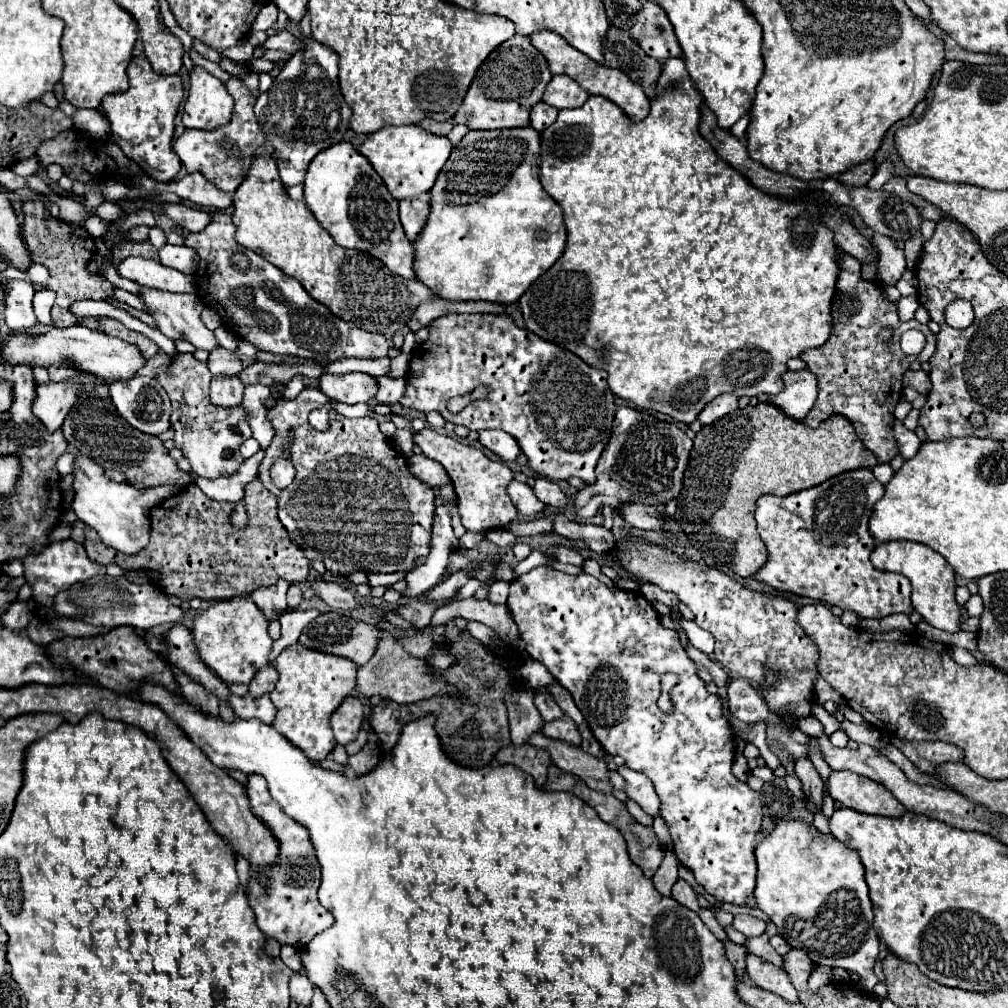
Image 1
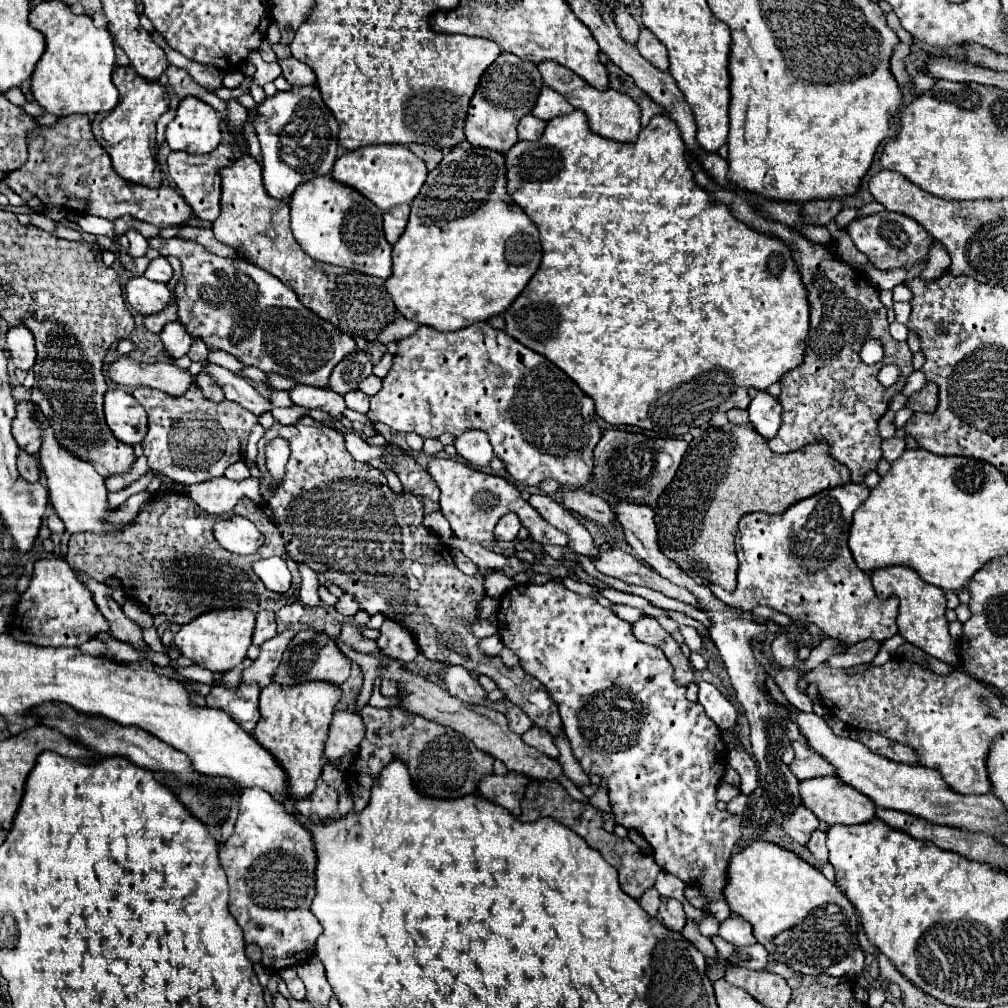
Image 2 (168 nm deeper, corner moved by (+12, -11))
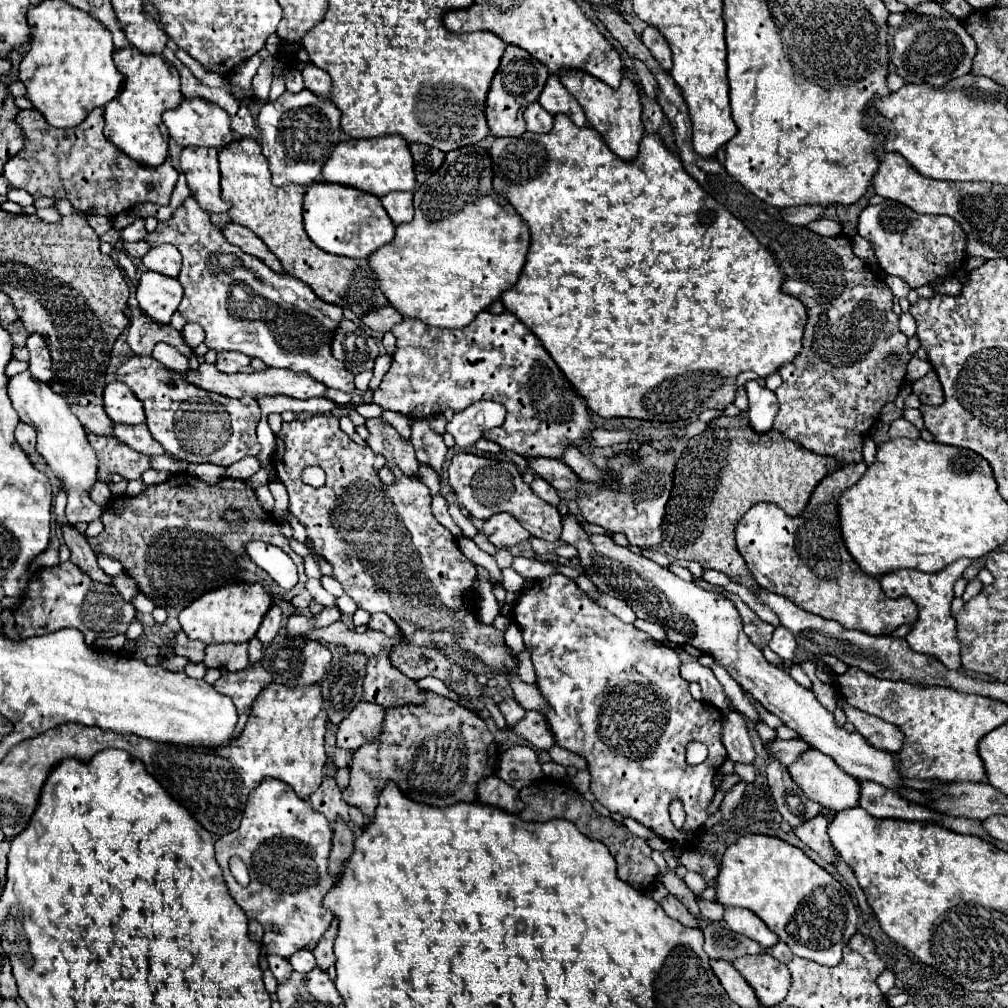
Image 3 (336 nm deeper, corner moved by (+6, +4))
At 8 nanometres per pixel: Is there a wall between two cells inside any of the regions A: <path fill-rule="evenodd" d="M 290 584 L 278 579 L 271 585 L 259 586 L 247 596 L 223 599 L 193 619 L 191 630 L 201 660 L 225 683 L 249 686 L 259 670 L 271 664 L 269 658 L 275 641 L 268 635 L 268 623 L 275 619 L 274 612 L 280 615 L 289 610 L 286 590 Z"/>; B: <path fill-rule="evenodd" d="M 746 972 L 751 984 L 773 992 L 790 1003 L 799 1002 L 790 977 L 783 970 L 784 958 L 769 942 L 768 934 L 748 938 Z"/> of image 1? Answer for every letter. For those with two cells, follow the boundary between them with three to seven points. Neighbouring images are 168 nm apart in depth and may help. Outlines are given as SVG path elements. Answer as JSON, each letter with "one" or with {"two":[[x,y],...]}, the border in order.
{"A":{"two":[[249,595],[258,608],[268,621]]},"B":{"two":[[749,953],[751,952],[766,961],[782,967]]}}

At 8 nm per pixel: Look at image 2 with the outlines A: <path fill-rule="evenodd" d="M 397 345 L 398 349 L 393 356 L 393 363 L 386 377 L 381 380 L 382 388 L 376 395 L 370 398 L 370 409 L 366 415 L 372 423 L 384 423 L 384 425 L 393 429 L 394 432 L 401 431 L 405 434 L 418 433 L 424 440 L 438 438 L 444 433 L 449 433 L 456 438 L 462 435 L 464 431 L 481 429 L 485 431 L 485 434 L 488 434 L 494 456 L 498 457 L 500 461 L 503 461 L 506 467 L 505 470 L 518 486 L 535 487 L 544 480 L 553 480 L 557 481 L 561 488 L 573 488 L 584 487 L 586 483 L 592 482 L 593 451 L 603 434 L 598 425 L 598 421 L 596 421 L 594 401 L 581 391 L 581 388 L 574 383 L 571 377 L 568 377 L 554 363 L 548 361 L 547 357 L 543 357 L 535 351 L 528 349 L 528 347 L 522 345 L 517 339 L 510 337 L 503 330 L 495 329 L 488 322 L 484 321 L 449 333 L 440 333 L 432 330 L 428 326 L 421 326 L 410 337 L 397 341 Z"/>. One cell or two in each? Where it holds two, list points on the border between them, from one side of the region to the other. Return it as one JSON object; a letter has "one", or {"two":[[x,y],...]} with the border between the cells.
{"A":"one"}

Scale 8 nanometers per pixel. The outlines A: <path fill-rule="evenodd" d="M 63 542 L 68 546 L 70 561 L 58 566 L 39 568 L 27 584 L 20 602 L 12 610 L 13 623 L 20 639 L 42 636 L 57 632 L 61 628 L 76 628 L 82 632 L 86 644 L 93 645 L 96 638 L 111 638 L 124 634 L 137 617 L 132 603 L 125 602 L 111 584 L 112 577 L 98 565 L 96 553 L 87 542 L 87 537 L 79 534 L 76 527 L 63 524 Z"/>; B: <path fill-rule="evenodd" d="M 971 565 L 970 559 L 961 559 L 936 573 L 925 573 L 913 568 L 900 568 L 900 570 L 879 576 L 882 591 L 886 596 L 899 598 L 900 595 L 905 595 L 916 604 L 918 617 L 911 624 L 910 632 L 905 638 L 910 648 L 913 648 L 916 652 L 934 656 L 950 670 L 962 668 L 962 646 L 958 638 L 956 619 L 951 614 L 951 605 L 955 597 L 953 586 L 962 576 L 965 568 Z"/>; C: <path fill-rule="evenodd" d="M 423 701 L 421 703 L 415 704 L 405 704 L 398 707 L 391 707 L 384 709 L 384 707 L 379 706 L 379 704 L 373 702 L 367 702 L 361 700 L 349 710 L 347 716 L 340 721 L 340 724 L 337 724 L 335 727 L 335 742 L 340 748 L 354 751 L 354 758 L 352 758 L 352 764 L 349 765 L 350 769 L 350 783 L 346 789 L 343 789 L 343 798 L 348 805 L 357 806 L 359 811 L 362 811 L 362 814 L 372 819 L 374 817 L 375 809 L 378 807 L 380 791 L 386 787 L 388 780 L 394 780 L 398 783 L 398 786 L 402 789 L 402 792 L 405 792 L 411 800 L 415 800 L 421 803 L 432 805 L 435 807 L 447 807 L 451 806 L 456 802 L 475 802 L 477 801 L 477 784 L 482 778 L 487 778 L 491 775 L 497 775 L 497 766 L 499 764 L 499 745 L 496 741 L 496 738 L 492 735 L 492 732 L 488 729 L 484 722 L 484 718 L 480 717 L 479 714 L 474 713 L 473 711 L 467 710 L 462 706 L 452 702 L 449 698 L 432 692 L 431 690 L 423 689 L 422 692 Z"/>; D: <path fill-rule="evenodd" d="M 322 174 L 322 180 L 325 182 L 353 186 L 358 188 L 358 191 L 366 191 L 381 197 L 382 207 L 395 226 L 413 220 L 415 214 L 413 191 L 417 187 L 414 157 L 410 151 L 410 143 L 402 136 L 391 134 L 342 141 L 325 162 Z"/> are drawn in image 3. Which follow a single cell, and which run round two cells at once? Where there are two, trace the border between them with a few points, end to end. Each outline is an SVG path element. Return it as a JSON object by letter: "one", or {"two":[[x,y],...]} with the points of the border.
{"A":{"two":[[70,561],[75,563],[92,579],[110,583]]},"B":"one","C":{"two":[[385,709],[378,734],[354,751]]},"D":{"two":[[412,191],[390,191],[380,196]]}}

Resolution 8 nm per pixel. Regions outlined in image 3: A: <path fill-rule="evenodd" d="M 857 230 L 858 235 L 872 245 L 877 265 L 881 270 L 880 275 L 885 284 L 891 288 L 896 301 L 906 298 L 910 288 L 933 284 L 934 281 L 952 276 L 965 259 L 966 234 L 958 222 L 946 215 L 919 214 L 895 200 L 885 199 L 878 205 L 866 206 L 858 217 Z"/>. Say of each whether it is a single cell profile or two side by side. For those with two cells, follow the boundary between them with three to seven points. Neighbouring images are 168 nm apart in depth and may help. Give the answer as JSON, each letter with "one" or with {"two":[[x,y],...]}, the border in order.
{"A":{"two":[[881,272],[897,275],[909,288]]}}

